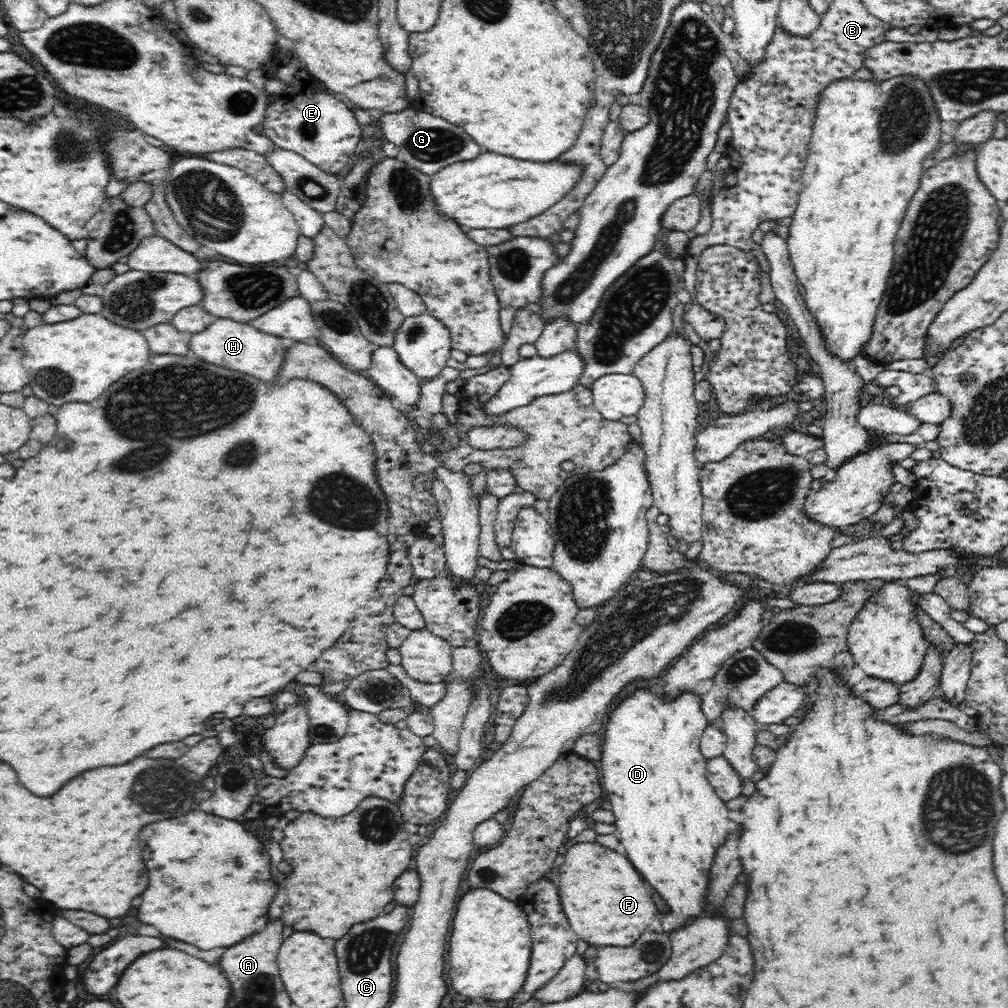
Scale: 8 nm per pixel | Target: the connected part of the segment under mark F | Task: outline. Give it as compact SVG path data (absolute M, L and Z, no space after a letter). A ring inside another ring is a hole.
M596 840L569 844L564 864L559 866L558 890L564 912L570 920L572 930L580 940L592 946L632 946L640 934L648 930L656 918L656 904L632 868L630 860L610 848L600 846Z

